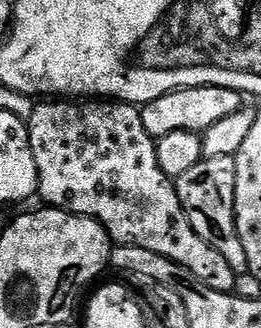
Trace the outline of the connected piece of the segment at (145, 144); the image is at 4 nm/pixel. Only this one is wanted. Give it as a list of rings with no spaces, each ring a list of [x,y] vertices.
[[[56,98],[51,102],[37,103],[33,107],[32,116],[26,123],[30,134],[30,146],[34,150],[34,162],[38,166],[38,182],[40,183],[38,196],[39,199],[44,199],[45,205],[61,208],[62,211],[72,212],[76,216],[89,216],[91,220],[96,220],[106,229],[109,241],[115,242],[117,245],[129,244],[138,246],[142,250],[154,250],[154,254],[162,254],[162,258],[170,258],[170,262],[178,262],[178,266],[186,266],[186,270],[190,270],[190,274],[194,274],[194,278],[198,278],[203,284],[210,286],[210,290],[235,293],[238,273],[230,270],[230,262],[226,262],[226,258],[222,258],[222,254],[218,254],[218,250],[214,250],[214,246],[210,246],[210,242],[202,242],[202,238],[198,238],[198,230],[194,230],[194,226],[190,226],[190,218],[186,218],[186,210],[182,210],[182,202],[176,193],[173,177],[167,176],[162,170],[162,166],[158,166],[156,140],[148,133],[146,126],[142,126],[140,108],[137,105],[123,102],[69,102],[64,98]]]

